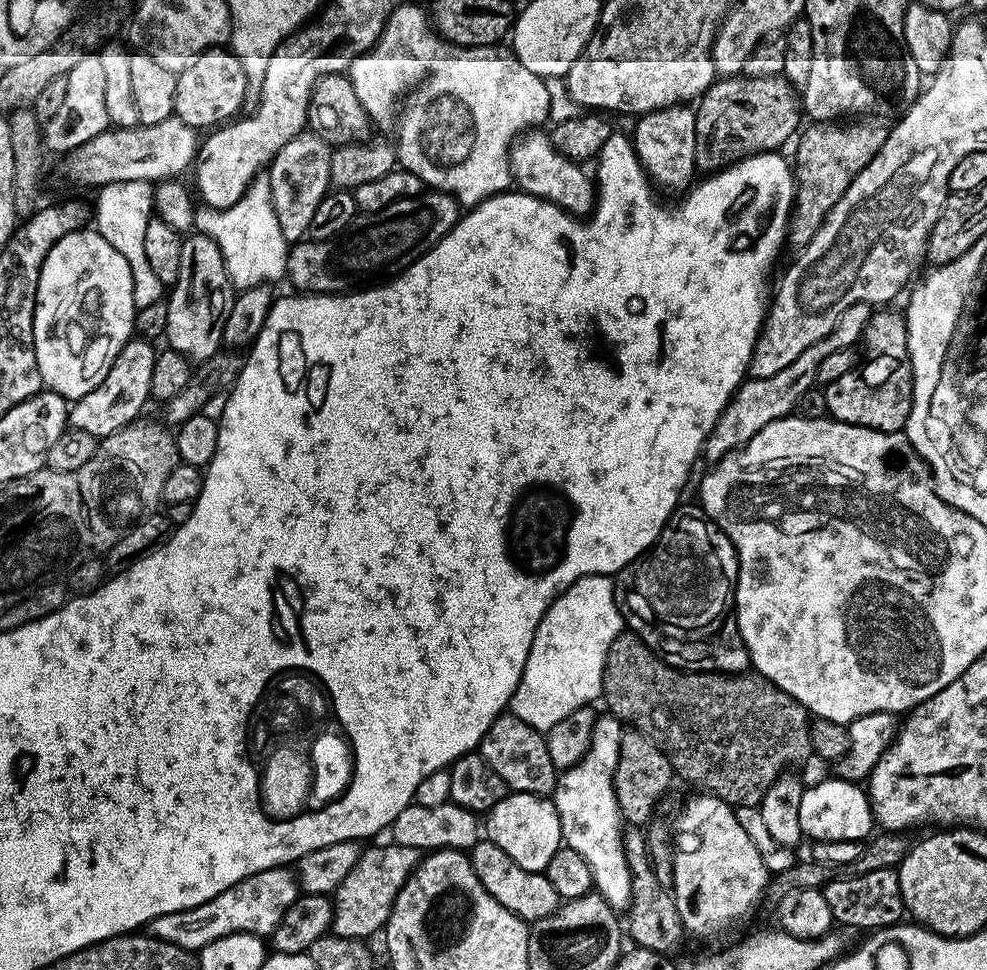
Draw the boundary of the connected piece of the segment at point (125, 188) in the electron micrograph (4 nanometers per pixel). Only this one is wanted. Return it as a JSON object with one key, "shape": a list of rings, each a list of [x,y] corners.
{"shape":[[[146,180],[110,182],[109,184],[103,185],[103,187],[99,189],[99,192],[100,197],[96,200],[96,208],[94,204],[95,231],[100,232],[102,238],[106,238],[106,242],[110,242],[110,246],[114,246],[114,250],[118,250],[118,254],[122,254],[122,258],[126,258],[126,262],[130,266],[132,297],[134,298],[137,309],[142,309],[146,306],[154,306],[154,302],[158,302],[165,295],[166,286],[162,282],[158,282],[158,277],[154,275],[154,270],[150,270],[150,262],[146,262],[146,226],[148,225],[149,220],[153,219],[154,216],[153,185]]]}

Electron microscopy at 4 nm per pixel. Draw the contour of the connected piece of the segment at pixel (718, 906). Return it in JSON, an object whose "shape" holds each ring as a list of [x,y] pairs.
{"shape":[[[696,794],[692,801],[680,812],[680,833],[674,836],[674,878],[670,889],[678,906],[680,920],[684,923],[685,933],[716,932],[727,926],[731,920],[744,916],[756,904],[756,899],[765,895],[770,884],[770,873],[762,862],[750,834],[742,830],[738,822],[736,808],[720,797],[711,794]]]}

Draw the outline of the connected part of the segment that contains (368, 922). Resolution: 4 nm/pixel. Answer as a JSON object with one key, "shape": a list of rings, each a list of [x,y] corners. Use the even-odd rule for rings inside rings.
{"shape":[[[395,842],[380,844],[377,848],[365,847],[358,862],[334,893],[332,900],[331,931],[342,938],[364,940],[381,931],[388,922],[400,885],[412,875],[422,859],[421,849],[402,846]]]}

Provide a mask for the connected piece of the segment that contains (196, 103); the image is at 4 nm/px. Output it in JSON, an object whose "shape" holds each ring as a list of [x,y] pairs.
{"shape":[[[210,48],[198,53],[186,67],[180,69],[174,90],[174,115],[191,128],[215,129],[231,121],[228,119],[239,110],[247,94],[250,94],[248,79],[240,59],[231,50]]]}

